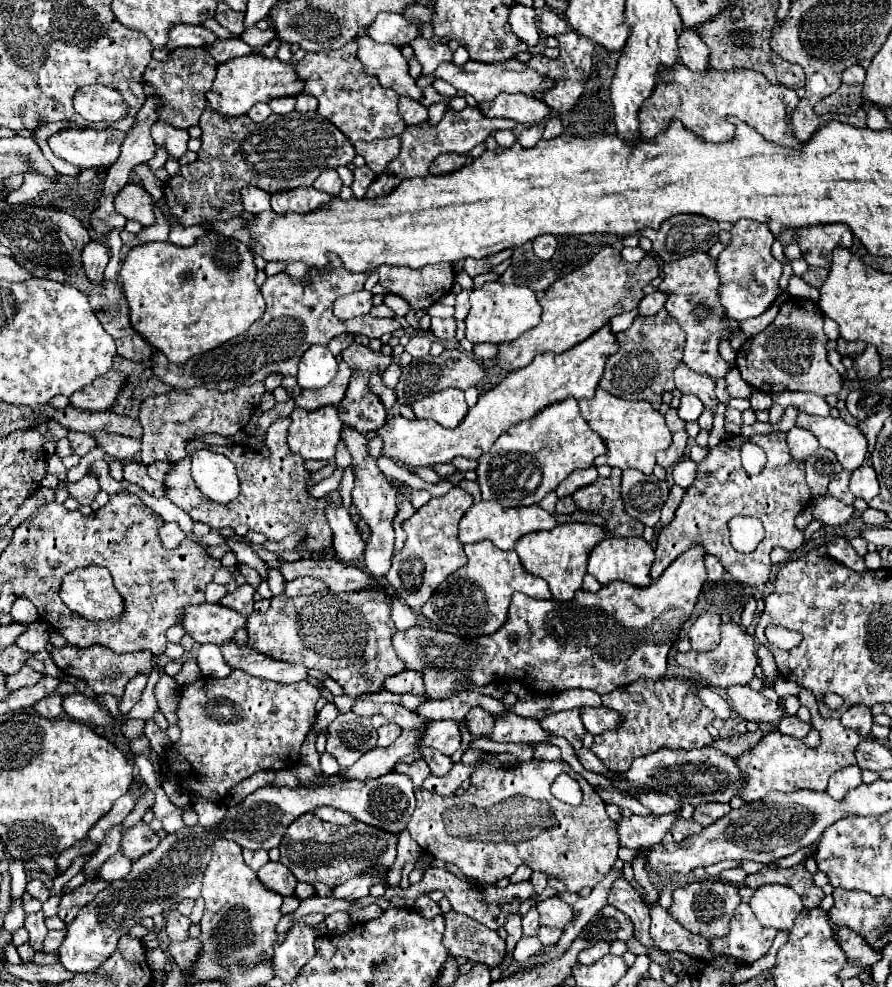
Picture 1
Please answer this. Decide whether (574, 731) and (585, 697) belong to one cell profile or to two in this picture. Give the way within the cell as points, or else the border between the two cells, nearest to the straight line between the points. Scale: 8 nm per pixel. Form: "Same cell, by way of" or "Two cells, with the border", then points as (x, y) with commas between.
Two cells, with the border (546, 715), (551, 716), (557, 714), (558, 712), (573, 710), (574, 708), (580, 709)

